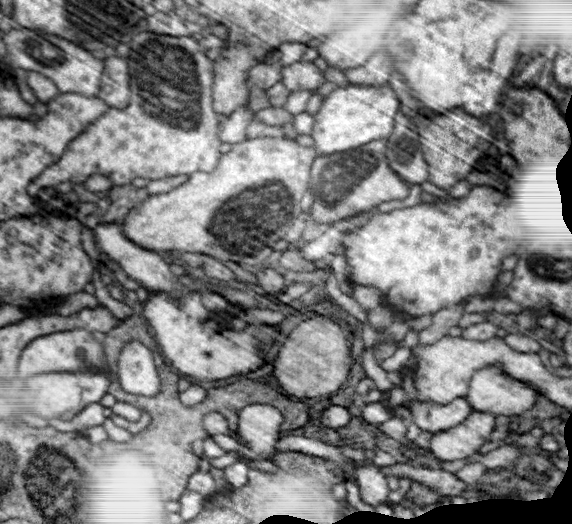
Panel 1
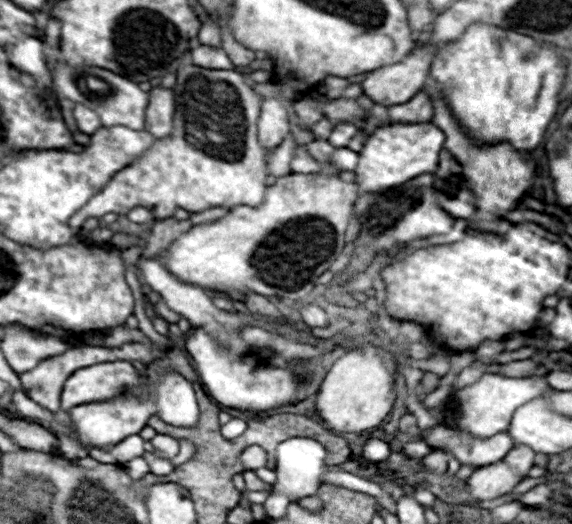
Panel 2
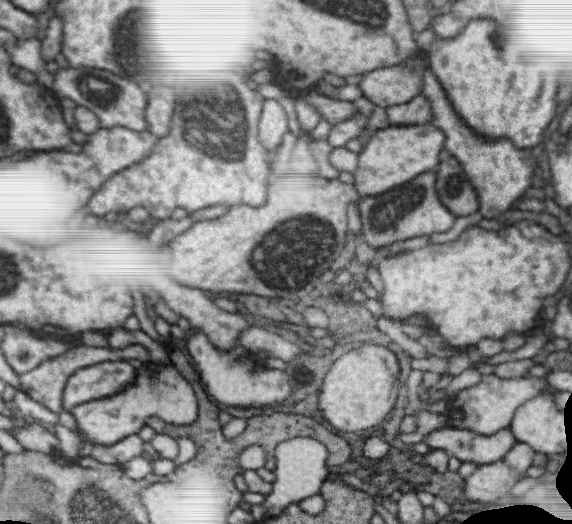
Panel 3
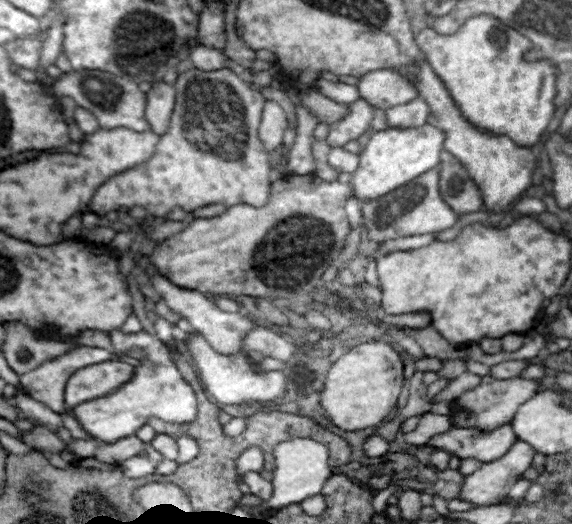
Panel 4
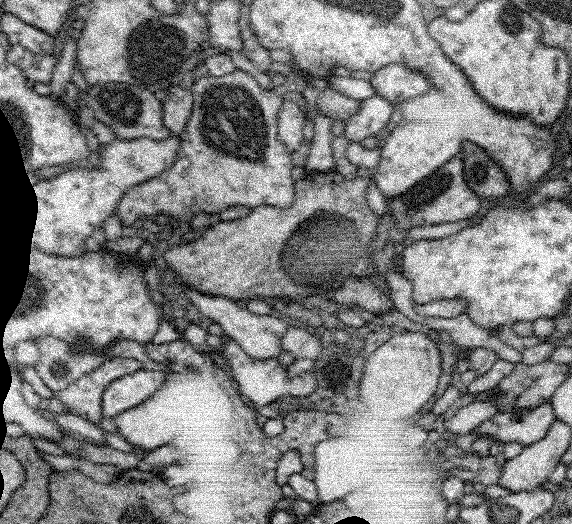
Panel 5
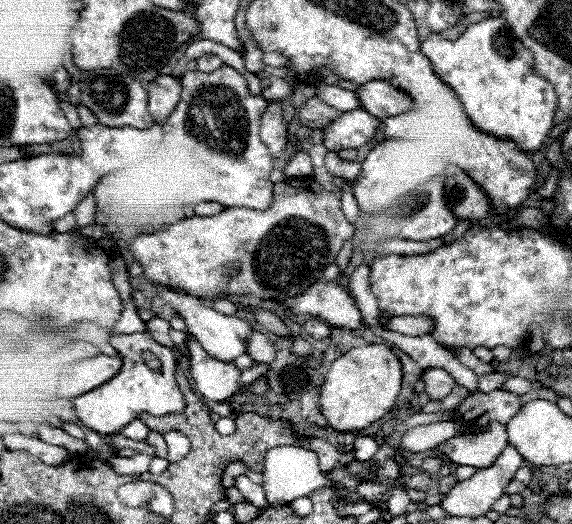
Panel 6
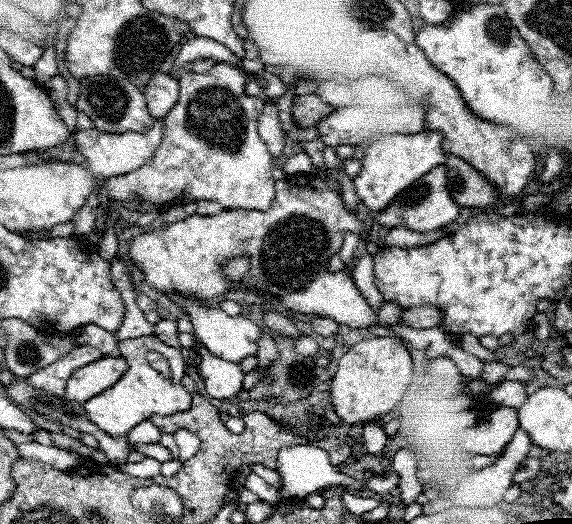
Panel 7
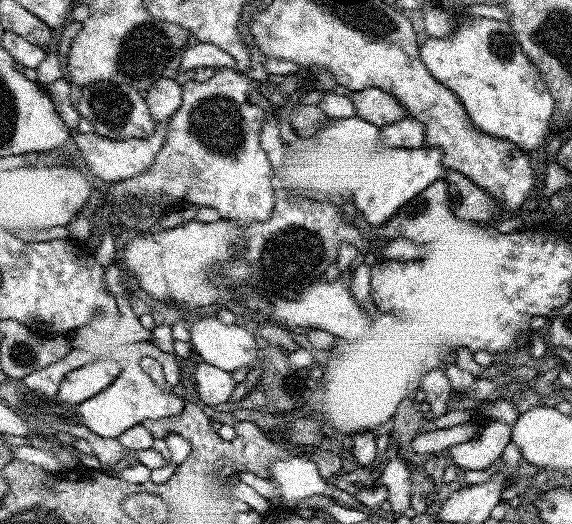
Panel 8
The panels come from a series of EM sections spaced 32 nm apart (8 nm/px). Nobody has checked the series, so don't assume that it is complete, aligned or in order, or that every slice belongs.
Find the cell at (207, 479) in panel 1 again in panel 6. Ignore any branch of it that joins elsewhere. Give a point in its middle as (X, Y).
(226, 521)

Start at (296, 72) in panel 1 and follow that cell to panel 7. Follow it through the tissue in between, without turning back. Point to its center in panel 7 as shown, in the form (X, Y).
(310, 110)

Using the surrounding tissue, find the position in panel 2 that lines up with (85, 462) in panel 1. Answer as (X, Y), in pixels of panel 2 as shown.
(125, 494)

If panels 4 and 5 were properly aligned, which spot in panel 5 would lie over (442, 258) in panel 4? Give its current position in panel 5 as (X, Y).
(469, 246)

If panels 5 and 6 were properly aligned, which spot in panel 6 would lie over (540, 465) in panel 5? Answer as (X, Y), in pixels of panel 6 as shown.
(487, 492)

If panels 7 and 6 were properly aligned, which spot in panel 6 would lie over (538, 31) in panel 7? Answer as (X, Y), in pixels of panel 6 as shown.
(543, 44)

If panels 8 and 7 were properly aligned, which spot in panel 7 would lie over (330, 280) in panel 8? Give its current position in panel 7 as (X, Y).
(334, 269)

